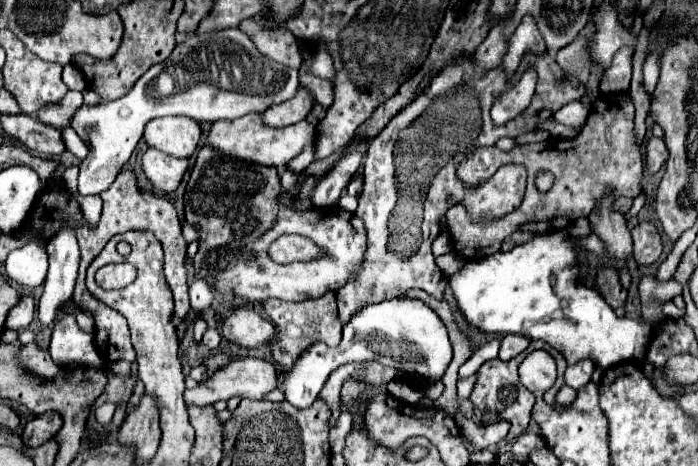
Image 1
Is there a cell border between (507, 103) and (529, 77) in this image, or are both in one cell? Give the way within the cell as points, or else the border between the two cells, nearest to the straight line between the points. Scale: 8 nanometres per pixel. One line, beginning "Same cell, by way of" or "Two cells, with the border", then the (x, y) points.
Same cell, by way of (514, 106)

